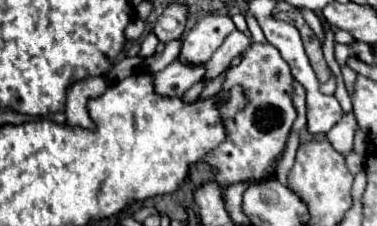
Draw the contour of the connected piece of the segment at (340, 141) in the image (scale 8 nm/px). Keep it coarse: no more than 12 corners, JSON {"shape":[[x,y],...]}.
{"shape":[[354,112],[326,134],[330,144],[342,152],[352,152],[358,122]]}

